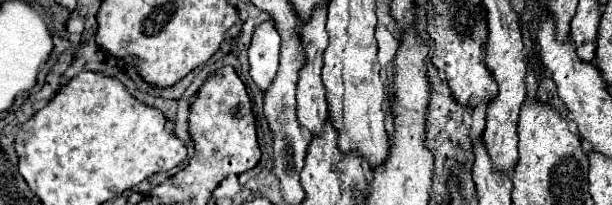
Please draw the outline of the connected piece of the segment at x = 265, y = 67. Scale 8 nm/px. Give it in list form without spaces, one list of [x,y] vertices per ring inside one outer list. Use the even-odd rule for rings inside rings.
[[[270,20],[262,22],[260,26],[256,26],[248,48],[250,76],[260,90],[272,84],[272,76],[276,74],[278,68],[278,60],[276,60],[278,54],[280,54],[280,36]]]

